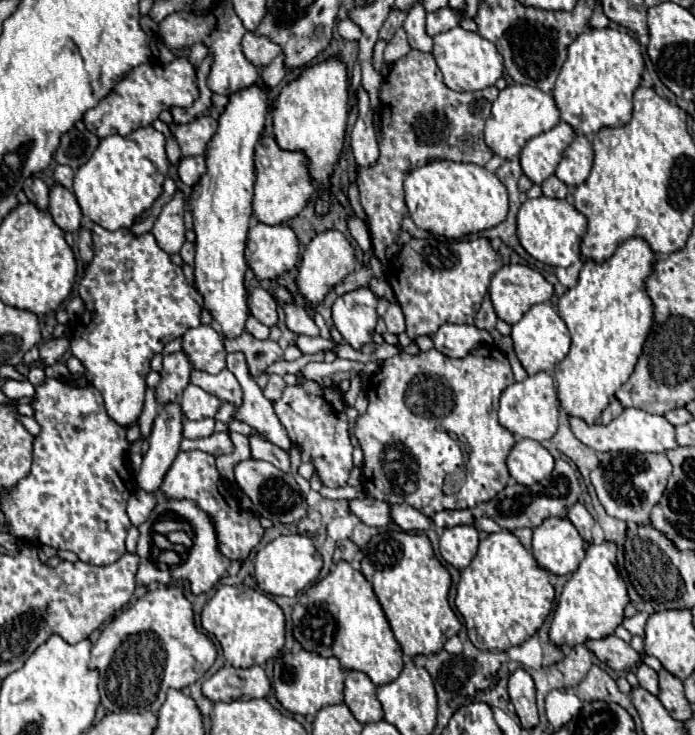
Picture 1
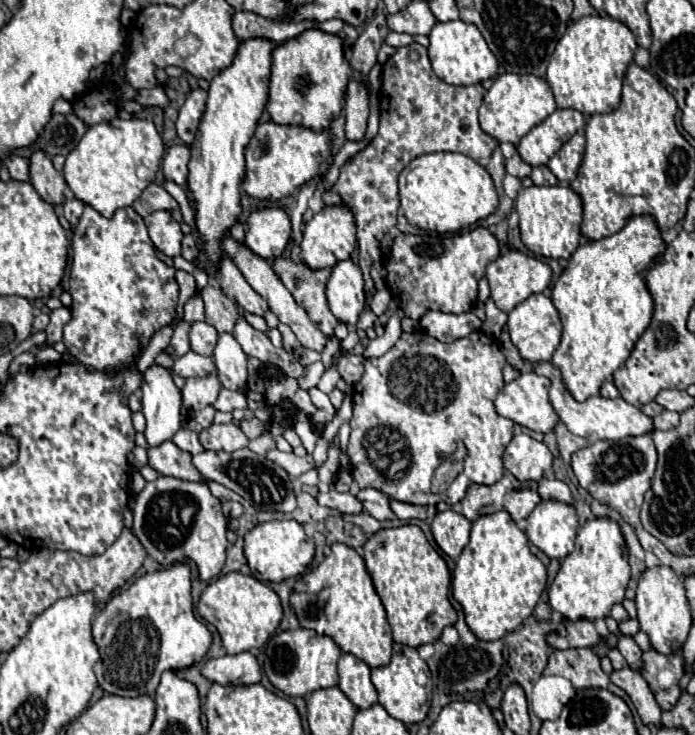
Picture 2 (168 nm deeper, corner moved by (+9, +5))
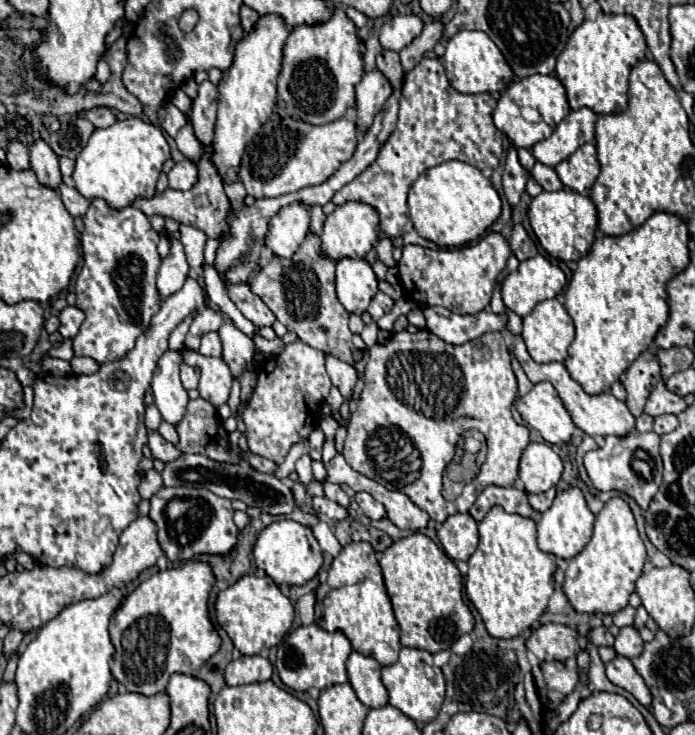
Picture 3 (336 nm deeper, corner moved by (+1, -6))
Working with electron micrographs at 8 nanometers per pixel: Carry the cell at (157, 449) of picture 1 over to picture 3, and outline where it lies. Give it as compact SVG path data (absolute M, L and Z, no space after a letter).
M167 351L153 373L151 389L155 397L155 407L159 409L165 423L177 427L187 411L187 391L179 379L181 351Z

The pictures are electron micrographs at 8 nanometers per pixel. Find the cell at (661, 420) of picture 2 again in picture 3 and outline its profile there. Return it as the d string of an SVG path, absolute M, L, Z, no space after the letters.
M659 415L659 417L655 417L653 431L657 435L665 435L665 433L671 433L677 425L679 425L679 421L677 421L675 415Z

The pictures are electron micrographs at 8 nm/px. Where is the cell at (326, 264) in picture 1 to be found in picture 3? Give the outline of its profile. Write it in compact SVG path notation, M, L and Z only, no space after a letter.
M343 203L331 215L327 215L327 221L321 231L321 255L333 261L345 257L363 259L377 241L377 227L377 211L373 211L373 207L363 203Z

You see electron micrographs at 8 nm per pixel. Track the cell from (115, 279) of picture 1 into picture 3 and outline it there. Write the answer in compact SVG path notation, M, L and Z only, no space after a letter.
M93 199L87 215L83 217L85 231L81 233L83 269L75 281L77 309L85 313L85 321L79 333L73 337L73 351L77 357L91 357L95 363L111 363L123 359L135 345L135 339L149 327L151 317L161 309L161 295L157 289L157 271L161 265L157 243L159 233L151 229L147 215L137 207L125 207L113 211L103 199Z

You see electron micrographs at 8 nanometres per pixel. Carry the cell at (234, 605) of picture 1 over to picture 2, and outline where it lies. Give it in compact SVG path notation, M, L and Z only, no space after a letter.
M229 572L209 582L209 586L199 598L197 612L219 630L227 654L239 654L251 648L261 648L275 634L283 616L281 600L273 592L273 588L241 572Z

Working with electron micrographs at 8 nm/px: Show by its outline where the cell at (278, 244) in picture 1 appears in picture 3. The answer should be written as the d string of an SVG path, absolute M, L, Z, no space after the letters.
M293 203L293 207L281 209L269 221L265 245L273 251L273 255L291 259L307 233L309 233L307 207L301 207L301 203Z

